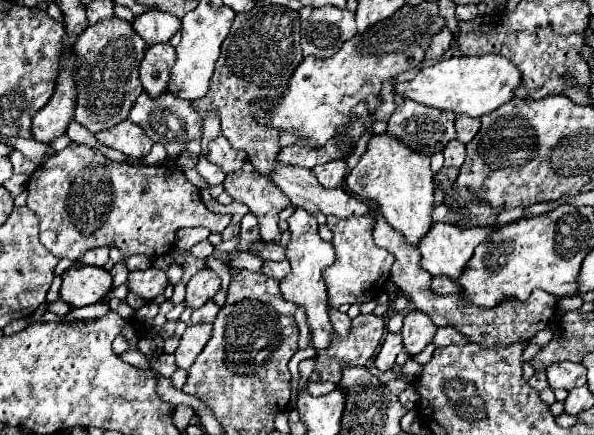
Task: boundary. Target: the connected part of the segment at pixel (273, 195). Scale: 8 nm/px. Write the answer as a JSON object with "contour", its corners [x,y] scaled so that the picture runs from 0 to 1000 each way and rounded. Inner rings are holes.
{"contour":[[[414,370],[407,393],[380,407],[377,434],[391,448],[394,462],[418,471],[421,485],[434,499],[441,554],[461,554],[471,545],[468,490],[488,471],[488,457],[481,457],[481,448],[451,402],[441,402]]]}

